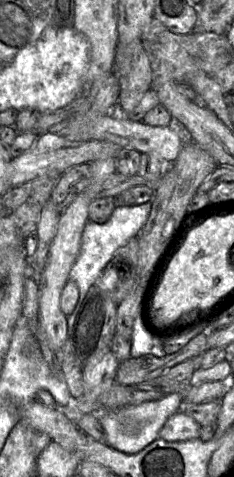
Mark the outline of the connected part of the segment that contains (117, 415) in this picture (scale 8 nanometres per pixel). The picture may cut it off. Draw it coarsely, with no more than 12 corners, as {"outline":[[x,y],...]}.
{"outline":[[183,396],[103,413],[106,444],[126,454],[159,438]]}

